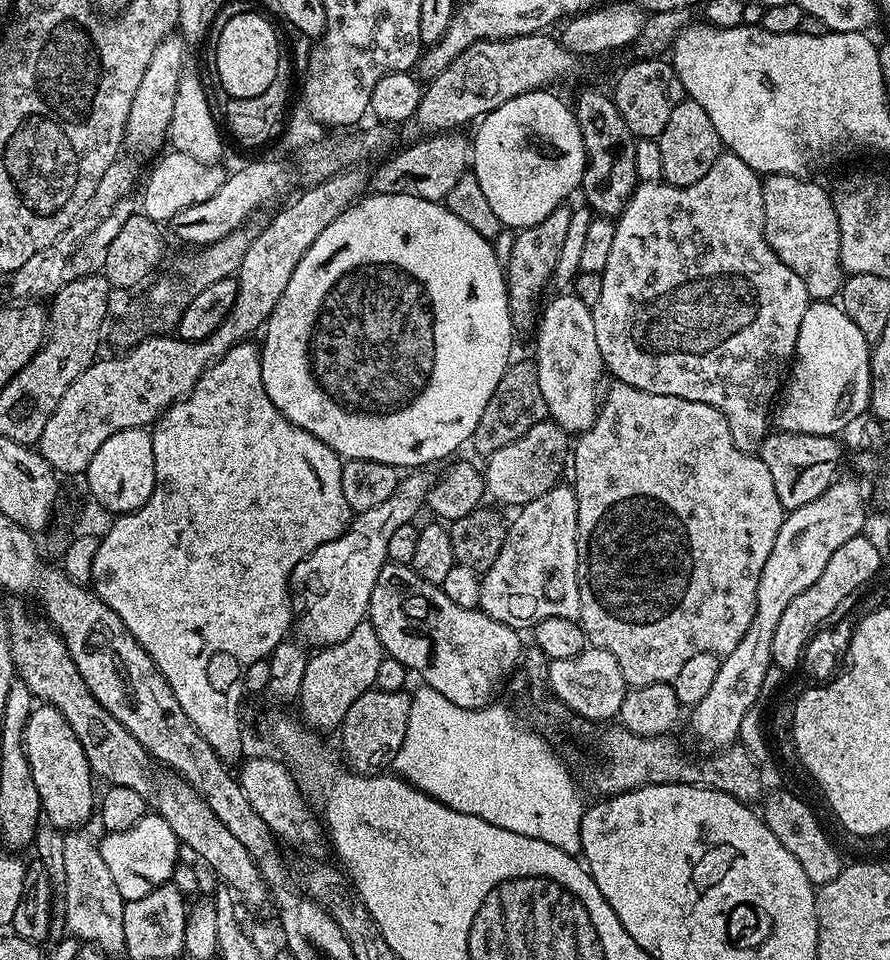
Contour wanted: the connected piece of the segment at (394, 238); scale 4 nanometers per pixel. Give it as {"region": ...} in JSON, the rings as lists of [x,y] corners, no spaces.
{"region":[[[377,192],[365,195],[338,214],[338,218],[334,218],[318,238],[314,238],[314,246],[302,254],[302,262],[298,262],[294,274],[290,274],[290,282],[286,290],[282,290],[282,298],[278,298],[278,306],[274,306],[268,323],[262,329],[264,344],[259,345],[262,386],[270,402],[274,402],[287,420],[326,442],[326,446],[344,460],[386,462],[401,470],[420,470],[428,466],[424,464],[432,464],[435,460],[447,461],[451,452],[471,441],[478,418],[482,418],[482,410],[486,410],[486,402],[490,402],[490,394],[494,394],[494,386],[498,386],[513,359],[512,335],[514,329],[508,309],[506,268],[496,257],[493,241],[478,234],[469,223],[462,222],[443,203],[414,198],[410,194]]]}

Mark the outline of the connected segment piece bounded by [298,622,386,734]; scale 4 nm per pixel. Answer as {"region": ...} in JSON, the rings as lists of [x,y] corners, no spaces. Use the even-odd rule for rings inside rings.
{"region":[[[367,622],[354,626],[350,638],[342,638],[342,642],[313,651],[308,657],[306,674],[302,674],[302,690],[298,697],[303,723],[320,734],[331,728],[332,731],[339,729],[346,718],[346,710],[350,710],[354,701],[375,685],[378,666],[385,659],[378,634],[374,634],[374,626]]]}

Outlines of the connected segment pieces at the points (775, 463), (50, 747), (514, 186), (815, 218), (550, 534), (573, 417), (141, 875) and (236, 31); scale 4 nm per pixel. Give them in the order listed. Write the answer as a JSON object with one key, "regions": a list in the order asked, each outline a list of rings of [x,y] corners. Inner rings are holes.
{"regions":[[[[779,430],[769,431],[765,436],[764,441],[760,443],[758,455],[762,462],[766,462],[770,475],[774,477],[774,490],[778,490],[778,502],[782,502],[785,510],[806,506],[806,502],[814,502],[814,498],[818,498],[818,494],[825,492],[833,480],[837,479],[838,473],[841,471],[841,469],[839,470],[840,464],[842,468],[838,441],[836,436],[815,436],[814,434],[798,434]]],[[[53,704],[33,707],[24,731],[24,753],[30,762],[30,774],[34,774],[34,786],[38,786],[43,819],[61,830],[83,829],[98,808],[97,781],[90,762],[86,762],[82,742]]],[[[537,90],[510,98],[510,102],[502,102],[498,110],[483,116],[475,128],[476,137],[473,135],[470,140],[470,168],[505,229],[519,230],[542,222],[546,214],[561,207],[567,201],[564,199],[579,189],[588,161],[582,130],[575,111],[569,105],[567,108],[552,90]]],[[[784,172],[763,177],[762,214],[764,237],[768,245],[802,278],[809,301],[831,301],[840,291],[846,273],[840,267],[840,231],[832,197],[827,187],[804,176],[788,176]]],[[[561,482],[555,488],[546,490],[546,494],[542,494],[542,498],[534,498],[534,502],[523,505],[519,509],[520,512],[516,516],[516,521],[507,525],[508,537],[504,540],[502,546],[502,554],[498,554],[498,558],[494,562],[494,566],[490,566],[490,570],[483,573],[480,582],[480,611],[485,612],[490,618],[494,618],[503,624],[511,624],[513,626],[521,626],[520,624],[528,624],[527,626],[535,626],[542,618],[570,618],[577,619],[580,615],[580,595],[578,594],[578,542],[576,541],[576,523],[578,522],[578,502],[576,501],[575,487],[566,486],[567,483]]],[[[556,294],[556,297],[548,305],[546,304],[539,313],[538,327],[535,329],[537,332],[534,363],[538,370],[538,387],[542,390],[542,398],[546,398],[548,414],[553,424],[569,434],[588,432],[590,426],[594,426],[596,413],[600,411],[602,403],[600,379],[606,376],[604,359],[598,350],[598,338],[594,334],[592,309],[588,308],[586,302],[579,300],[575,294]]],[[[159,814],[144,816],[130,830],[109,832],[99,841],[102,862],[110,870],[114,878],[114,886],[118,886],[118,894],[122,894],[125,902],[134,898],[146,898],[150,890],[169,883],[174,874],[177,861],[181,859],[182,845],[180,839],[170,830],[170,822]]],[[[255,10],[236,16],[236,20],[224,28],[224,36],[220,36],[220,67],[214,71],[214,76],[220,79],[225,97],[254,98],[254,94],[262,94],[278,74],[278,66],[282,63],[280,40],[276,37],[275,26],[259,14]]]]}

